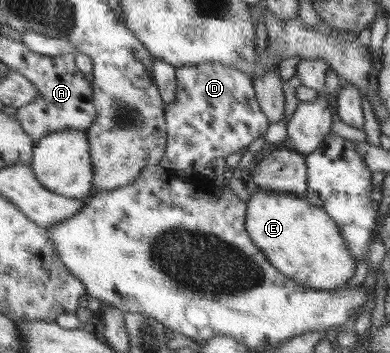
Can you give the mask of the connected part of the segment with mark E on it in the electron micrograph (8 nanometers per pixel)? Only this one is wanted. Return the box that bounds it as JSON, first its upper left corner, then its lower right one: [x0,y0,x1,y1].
[245,188,357,289]

